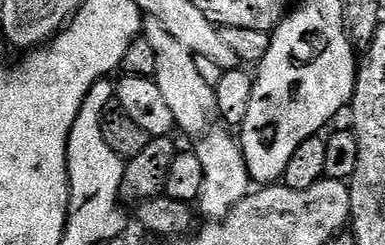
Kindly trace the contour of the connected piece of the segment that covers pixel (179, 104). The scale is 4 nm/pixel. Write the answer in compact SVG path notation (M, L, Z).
M151 17L145 18L142 37L154 49L156 60L154 78L158 89L162 89L162 97L166 100L166 105L174 113L177 128L181 132L184 130L188 135L203 136L210 127L208 118L216 115L216 88L206 85L206 81L198 77L198 69L194 65L196 56L163 27L162 21Z

